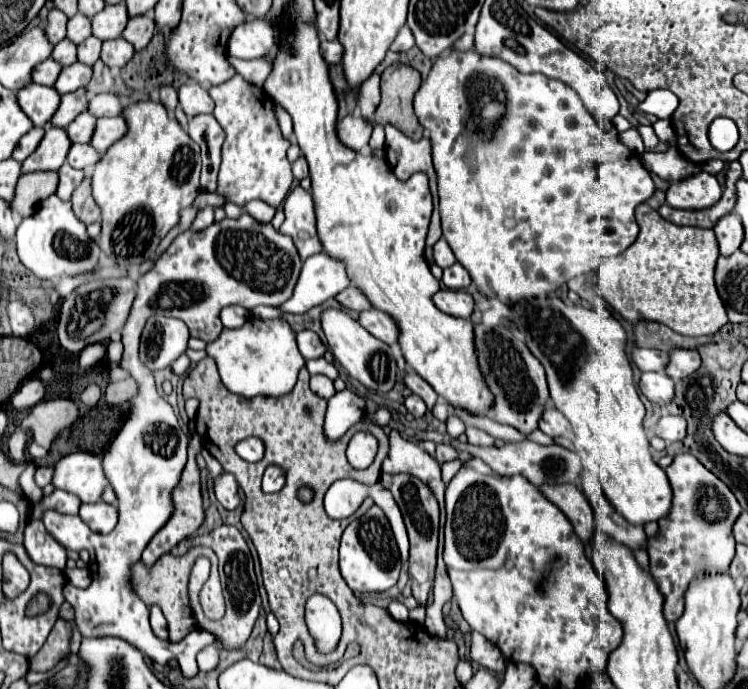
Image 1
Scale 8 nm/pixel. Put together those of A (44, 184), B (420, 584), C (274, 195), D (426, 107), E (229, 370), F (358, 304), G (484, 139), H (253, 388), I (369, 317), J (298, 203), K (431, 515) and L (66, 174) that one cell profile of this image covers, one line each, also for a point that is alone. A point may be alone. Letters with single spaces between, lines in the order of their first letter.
A
B K
C
D G
E H
F
I
J
L

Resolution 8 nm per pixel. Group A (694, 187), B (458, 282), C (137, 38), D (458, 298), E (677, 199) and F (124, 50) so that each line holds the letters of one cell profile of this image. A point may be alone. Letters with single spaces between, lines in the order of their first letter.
A E
B
C
D
F

